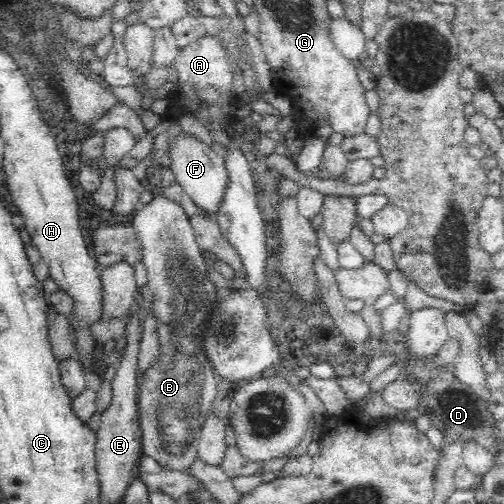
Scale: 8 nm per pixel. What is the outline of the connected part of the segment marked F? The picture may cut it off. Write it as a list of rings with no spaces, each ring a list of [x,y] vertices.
[[[180,136],[170,146],[170,163],[175,181],[183,188],[199,208],[202,208],[209,217],[217,217],[222,206],[222,199],[229,183],[226,162],[214,150],[194,138],[194,136]]]

